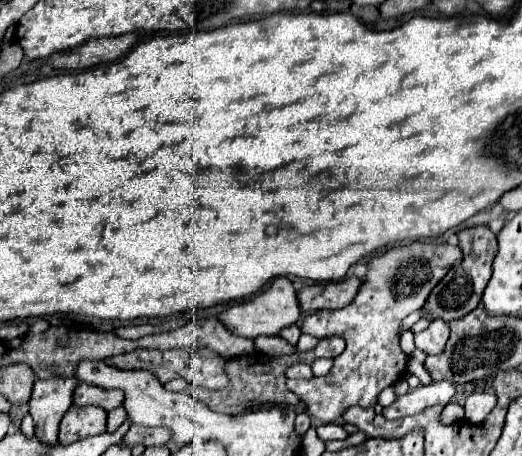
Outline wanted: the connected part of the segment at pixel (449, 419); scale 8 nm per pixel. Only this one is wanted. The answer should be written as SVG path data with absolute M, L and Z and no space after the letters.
M447 403L447 407L441 413L441 423L451 425L451 423L455 423L459 419L463 419L463 407L457 405L457 403Z

